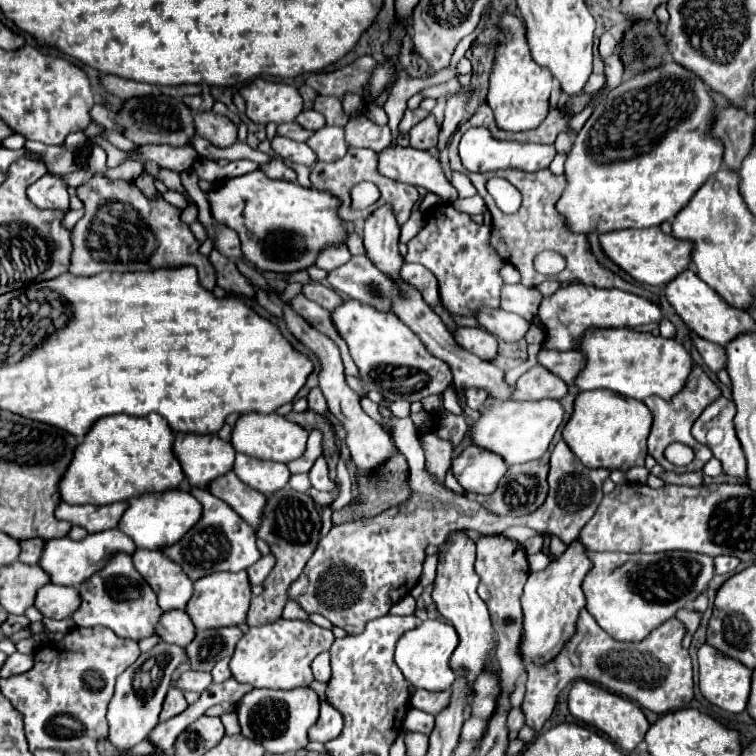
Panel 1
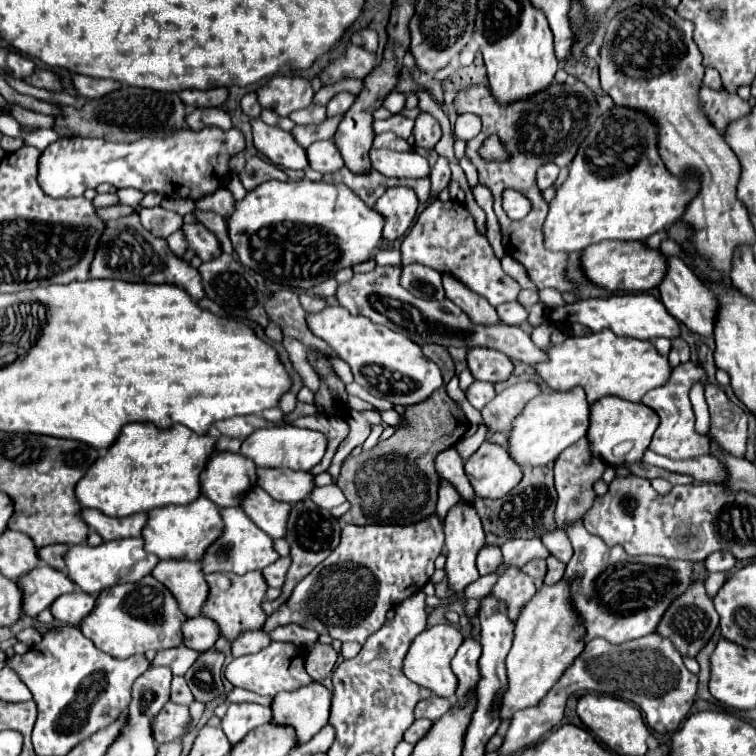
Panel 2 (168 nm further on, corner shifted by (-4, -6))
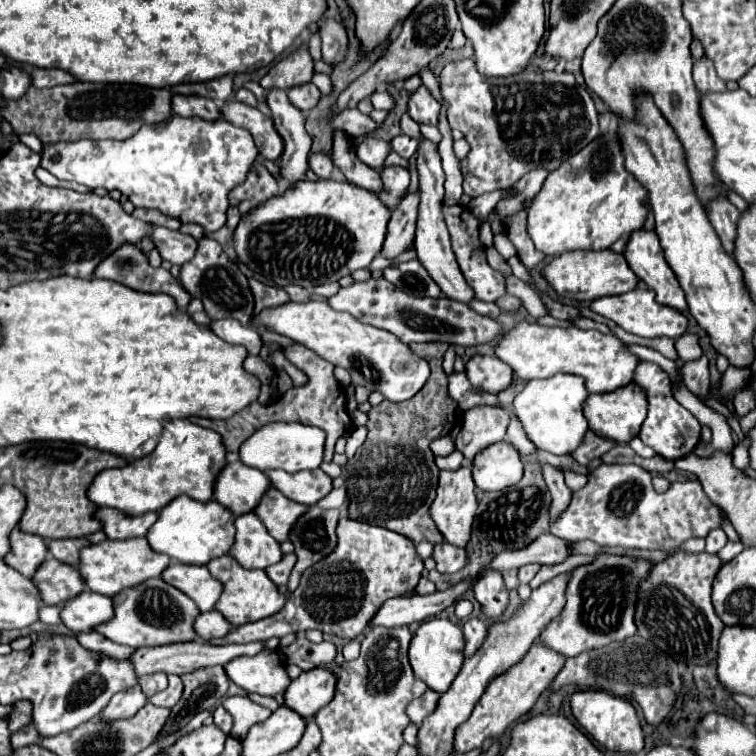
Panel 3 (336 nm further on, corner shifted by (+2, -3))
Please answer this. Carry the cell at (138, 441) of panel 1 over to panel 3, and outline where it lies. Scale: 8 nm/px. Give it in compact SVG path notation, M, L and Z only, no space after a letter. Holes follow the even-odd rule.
M170 421L164 427L162 439L156 449L122 469L100 471L90 489L88 499L98 507L118 507L128 515L144 515L148 511L160 511L178 495L188 495L196 501L210 501L214 495L214 483L220 475L222 459L226 465L226 447L216 431L192 425L188 421ZM108 501L130 501L126 505L104 505Z

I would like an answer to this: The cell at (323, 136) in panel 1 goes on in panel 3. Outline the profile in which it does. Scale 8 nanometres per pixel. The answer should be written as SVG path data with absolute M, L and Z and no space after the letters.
M312 153L310 155L310 169L320 177L320 179L330 179L330 173L334 169L332 159L326 153Z

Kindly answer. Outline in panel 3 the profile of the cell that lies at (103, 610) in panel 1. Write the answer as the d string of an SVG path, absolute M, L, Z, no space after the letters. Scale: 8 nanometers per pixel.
M150 579L148 583L140 583L130 591L122 591L122 595L114 595L112 601L116 611L112 623L104 623L102 627L96 627L96 631L114 643L122 643L136 649L198 639L194 621L200 615L200 609L188 595L164 583L162 579Z

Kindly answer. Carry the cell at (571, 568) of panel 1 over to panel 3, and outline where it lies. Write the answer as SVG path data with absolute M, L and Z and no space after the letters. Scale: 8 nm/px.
M536 641L520 663L516 663L504 675L500 675L500 677L490 681L490 685L486 687L484 695L476 703L470 719L466 723L462 723L458 727L458 731L454 733L452 755L468 753L472 749L480 749L486 739L502 735L506 731L506 727L510 727L524 713L530 711L530 707L540 697L540 693L554 681L554 677L562 669L564 661L566 659L562 659L562 655L554 655L554 651L546 651L546 647L538 647L538 641Z

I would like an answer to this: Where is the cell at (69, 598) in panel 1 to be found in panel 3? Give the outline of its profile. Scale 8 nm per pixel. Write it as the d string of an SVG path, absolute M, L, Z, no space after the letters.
M86 589L82 595L64 603L60 615L64 625L74 635L80 635L80 633L90 633L94 627L102 623L108 623L114 617L114 607L110 597Z

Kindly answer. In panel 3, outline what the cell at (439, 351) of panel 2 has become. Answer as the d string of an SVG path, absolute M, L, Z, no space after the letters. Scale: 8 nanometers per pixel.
M410 343L420 345L420 357L430 365L430 379L426 387L410 401L392 403L382 401L372 407L372 421L366 423L368 437L348 463L348 517L370 525L386 527L394 533L408 537L412 543L428 541L442 543L442 533L430 519L430 503L434 501L434 487L438 487L440 469L434 463L430 443L452 431L456 421L458 403L450 399L446 387L446 373L442 369L442 355L448 343Z

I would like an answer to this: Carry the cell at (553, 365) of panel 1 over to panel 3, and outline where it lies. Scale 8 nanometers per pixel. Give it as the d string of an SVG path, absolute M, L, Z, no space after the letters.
M368 279L364 283L354 283L350 287L342 287L334 297L328 299L328 305L334 311L346 311L356 317L360 323L384 329L396 335L402 343L426 343L426 341L444 341L450 345L472 347L478 343L486 343L498 337L500 325L484 315L474 313L466 303L452 301L446 297L414 297L394 289L386 279Z

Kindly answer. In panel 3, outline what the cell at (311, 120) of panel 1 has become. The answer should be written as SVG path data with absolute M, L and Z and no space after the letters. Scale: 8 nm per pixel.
M306 83L306 85L298 85L298 87L290 87L288 89L288 99L302 111L312 109L318 99L320 99L320 91L314 83Z

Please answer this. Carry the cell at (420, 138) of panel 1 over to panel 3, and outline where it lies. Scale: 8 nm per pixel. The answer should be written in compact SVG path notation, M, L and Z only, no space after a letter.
M420 85L408 99L408 113L416 123L436 125L438 111L440 111L440 103L432 97L432 93L424 85Z

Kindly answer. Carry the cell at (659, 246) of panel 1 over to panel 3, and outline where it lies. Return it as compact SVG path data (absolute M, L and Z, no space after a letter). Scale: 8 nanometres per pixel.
M610 249L606 251L570 251L562 253L560 257L554 257L544 269L542 269L544 279L554 287L554 291L560 297L572 297L578 301L594 301L598 297L606 295L620 295L636 287L638 277L636 273L628 267L626 259L622 253L612 253Z

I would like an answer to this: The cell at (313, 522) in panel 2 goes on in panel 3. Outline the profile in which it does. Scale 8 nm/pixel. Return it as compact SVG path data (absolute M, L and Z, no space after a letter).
M314 505L306 515L302 515L302 519L298 519L298 523L294 523L290 531L290 541L296 547L298 561L288 581L290 591L298 587L300 577L308 567L334 551L338 519L340 511L324 511Z

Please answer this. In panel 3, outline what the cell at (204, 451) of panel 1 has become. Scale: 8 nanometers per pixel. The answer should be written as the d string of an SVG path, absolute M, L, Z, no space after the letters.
M230 463L224 467L222 475L218 475L218 483L214 487L214 499L234 515L250 513L258 507L266 489L270 489L270 479L266 481L266 473L246 467L244 463Z

